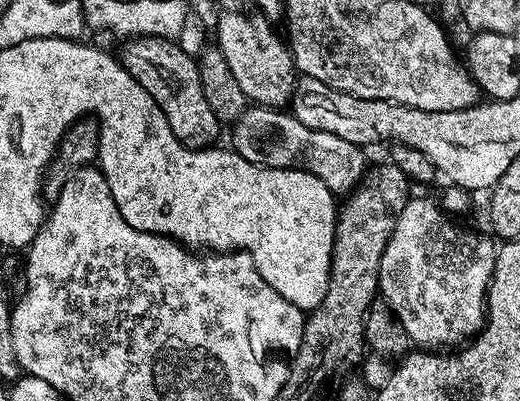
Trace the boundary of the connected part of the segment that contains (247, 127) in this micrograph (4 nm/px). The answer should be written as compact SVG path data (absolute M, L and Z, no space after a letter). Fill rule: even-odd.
M262 105L252 106L234 123L232 131L235 132L231 135L232 144L230 143L230 146L235 154L245 157L245 161L249 161L258 167L272 167L273 169L291 167L295 171L313 173L313 177L325 181L325 185L330 189L331 194L336 197L351 195L364 182L362 181L363 170L367 167L367 159L363 156L366 155L364 148L345 141L345 137L337 137L337 133L325 133L319 129L309 129L309 125L301 125L301 121L297 121L294 115L286 110Z

